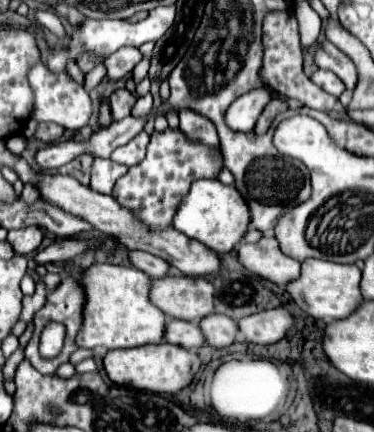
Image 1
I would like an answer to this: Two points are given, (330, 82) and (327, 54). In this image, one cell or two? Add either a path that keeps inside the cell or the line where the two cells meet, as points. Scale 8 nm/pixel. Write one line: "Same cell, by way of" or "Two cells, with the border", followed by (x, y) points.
Two cells, with the border (319, 68), (329, 69), (330, 71), (336, 73), (336, 75), (338, 75), (338, 77), (340, 77), (340, 79), (345, 83), (346, 89)

